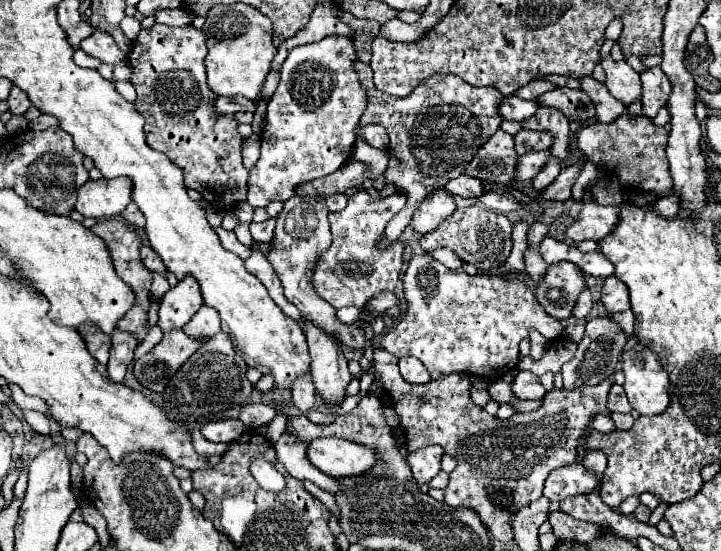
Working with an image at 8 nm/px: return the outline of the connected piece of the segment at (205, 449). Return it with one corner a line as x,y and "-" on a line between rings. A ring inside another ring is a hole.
195,428
191,430
191,442
193,442
193,448
197,454
203,454
203,456
221,456
229,444
223,444
223,442
209,442
203,438
203,434

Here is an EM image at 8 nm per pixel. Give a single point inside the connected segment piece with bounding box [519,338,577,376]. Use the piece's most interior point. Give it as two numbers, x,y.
561,350

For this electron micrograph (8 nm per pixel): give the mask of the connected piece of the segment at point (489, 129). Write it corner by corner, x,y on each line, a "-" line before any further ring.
357,60
355,72
367,92
367,110
361,116
361,124
365,126
379,122
387,128
391,138
387,184
393,182
407,198
405,208
393,216
381,240
377,242
377,248
383,252
401,236
421,202
449,180
461,176
467,164
473,160
475,152
499,130
503,122
503,116
499,114
503,96
497,88
491,86
471,86
461,76
431,76
429,80
423,80
409,96
397,98
375,88
373,70
369,64

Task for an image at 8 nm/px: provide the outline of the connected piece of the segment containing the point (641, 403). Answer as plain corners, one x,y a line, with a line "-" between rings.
631,344
623,352
625,394
639,414
659,414
669,406
669,374
645,344

